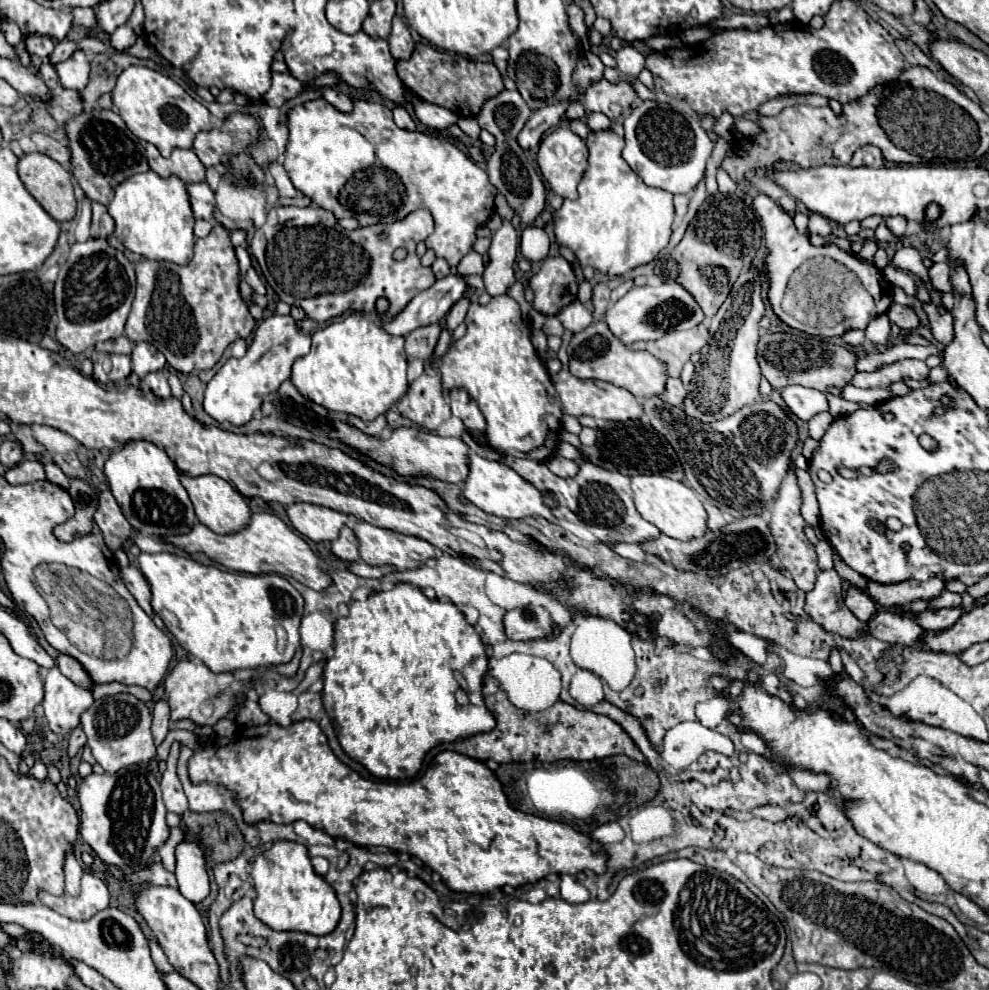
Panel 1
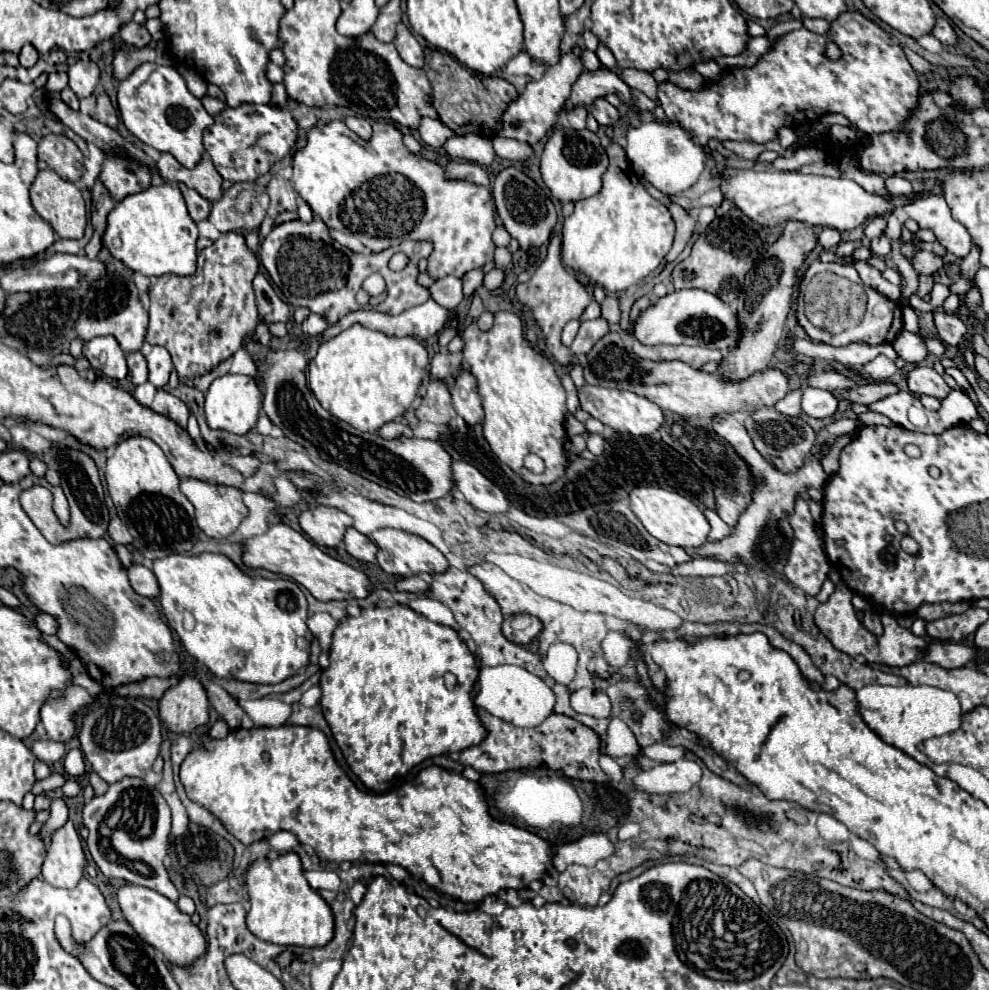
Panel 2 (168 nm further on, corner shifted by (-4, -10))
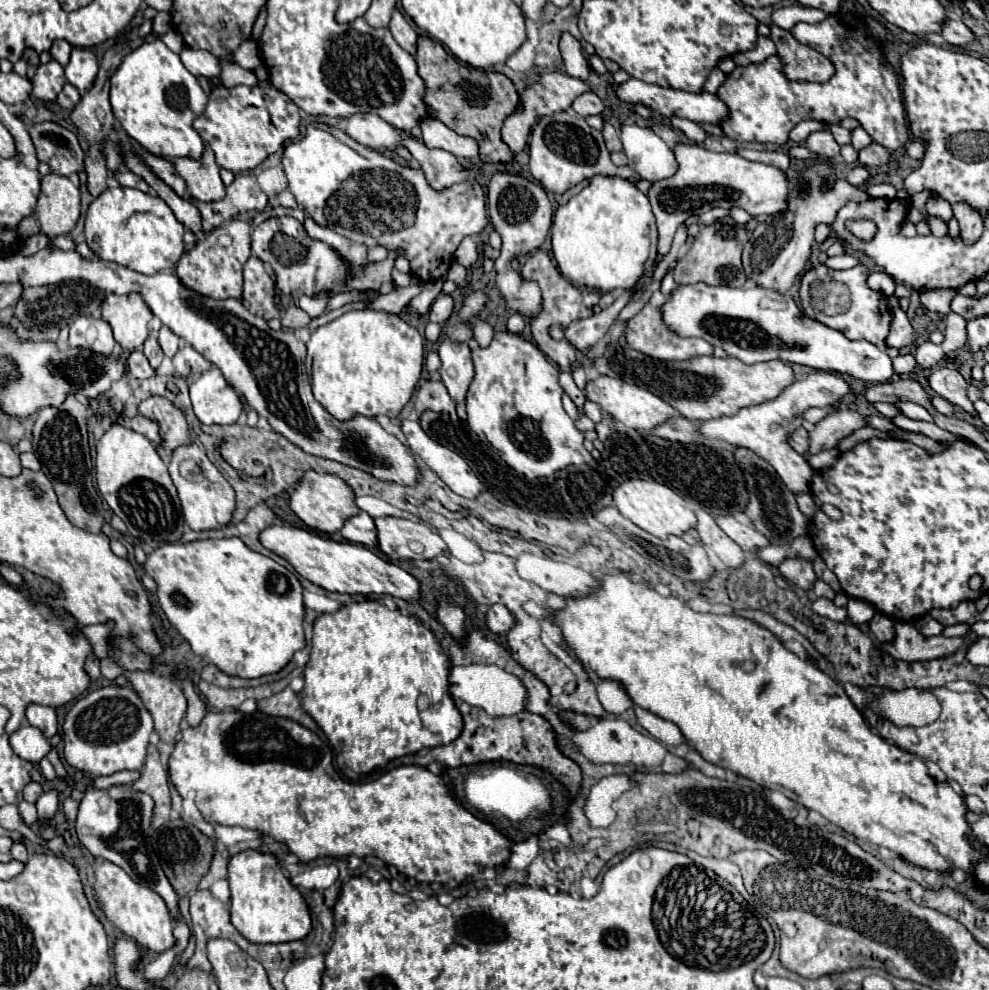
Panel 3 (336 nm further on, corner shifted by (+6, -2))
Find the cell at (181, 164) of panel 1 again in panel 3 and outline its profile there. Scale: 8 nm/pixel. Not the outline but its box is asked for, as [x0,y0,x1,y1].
[172,147,226,201]

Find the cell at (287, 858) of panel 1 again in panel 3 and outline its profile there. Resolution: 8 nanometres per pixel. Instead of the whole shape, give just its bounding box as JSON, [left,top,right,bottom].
[230,851,312,943]

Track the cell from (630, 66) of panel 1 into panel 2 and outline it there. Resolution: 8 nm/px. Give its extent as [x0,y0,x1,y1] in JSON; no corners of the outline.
[620,69,658,101]

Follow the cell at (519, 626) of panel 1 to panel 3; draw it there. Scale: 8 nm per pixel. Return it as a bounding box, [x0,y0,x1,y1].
[486,605,516,633]

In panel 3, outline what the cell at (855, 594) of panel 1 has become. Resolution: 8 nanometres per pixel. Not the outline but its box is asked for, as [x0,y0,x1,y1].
[870,613,894,643]

